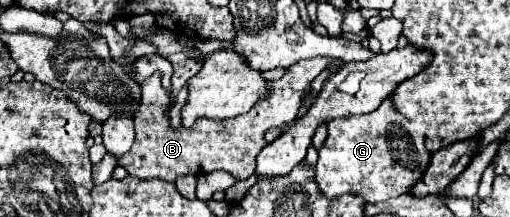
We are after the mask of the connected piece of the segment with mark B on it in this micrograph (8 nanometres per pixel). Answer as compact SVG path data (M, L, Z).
M314 57L314 59L300 59L294 65L286 69L286 75L278 81L274 81L274 91L268 101L258 103L252 111L224 119L214 121L200 117L192 127L172 127L168 109L172 105L172 91L164 89L160 83L160 73L150 75L146 81L140 83L142 95L140 95L140 107L134 111L134 131L136 139L128 153L120 157L120 165L132 175L140 179L162 179L162 181L176 181L184 175L198 175L198 173L210 173L210 171L228 171L234 179L248 179L256 169L256 155L260 149L264 149L268 143L264 139L264 133L272 127L284 127L286 123L294 121L300 109L300 95L304 93L304 87L318 77L328 67L328 57Z

